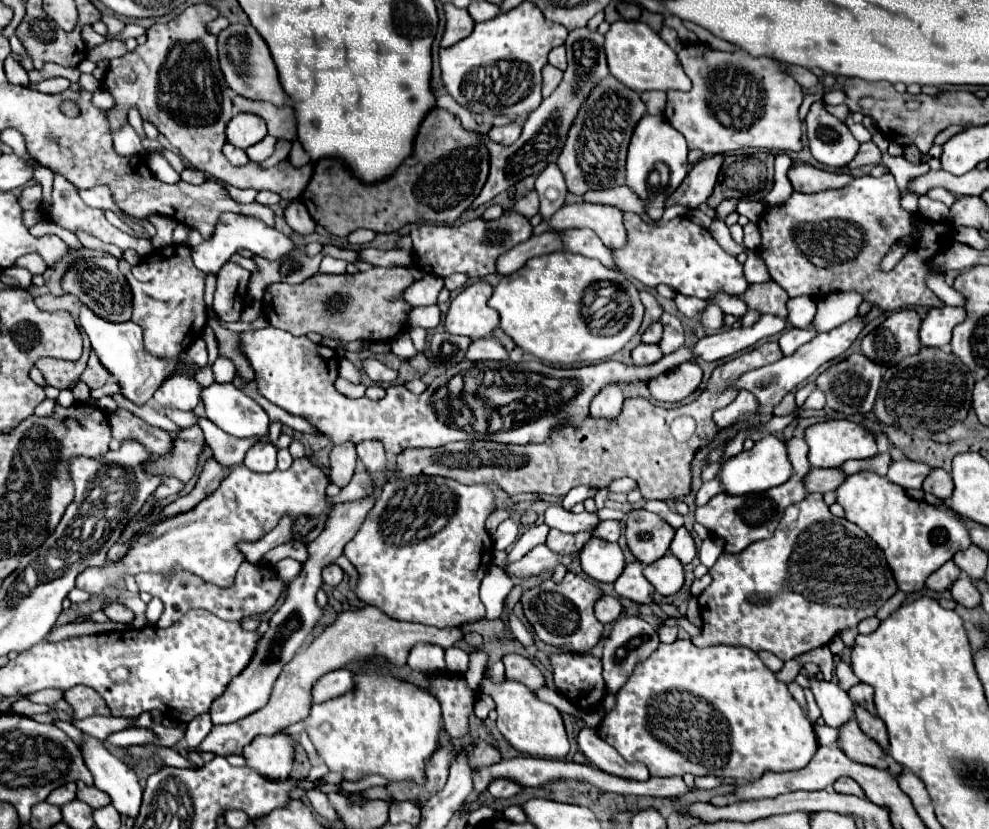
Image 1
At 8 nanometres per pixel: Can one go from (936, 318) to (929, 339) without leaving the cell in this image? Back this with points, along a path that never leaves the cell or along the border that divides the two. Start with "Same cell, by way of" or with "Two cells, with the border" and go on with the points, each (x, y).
Same cell, by way of (935, 331)

